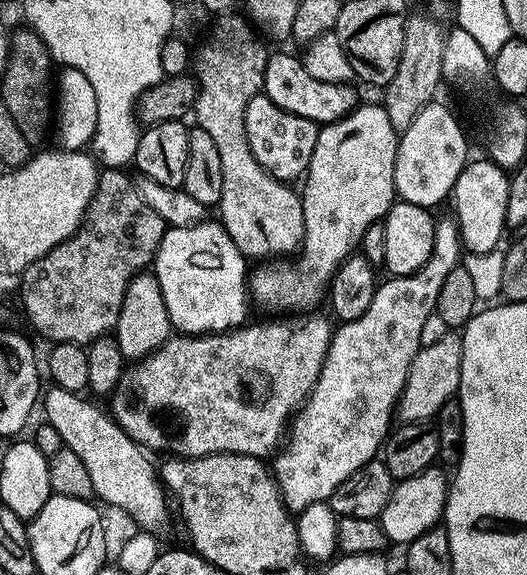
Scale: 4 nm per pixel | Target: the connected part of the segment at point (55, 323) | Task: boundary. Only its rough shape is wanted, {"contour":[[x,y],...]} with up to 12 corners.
{"contour":[[124,169],[100,176],[76,236],[66,315],[22,309],[49,344],[111,336],[165,221]]}

